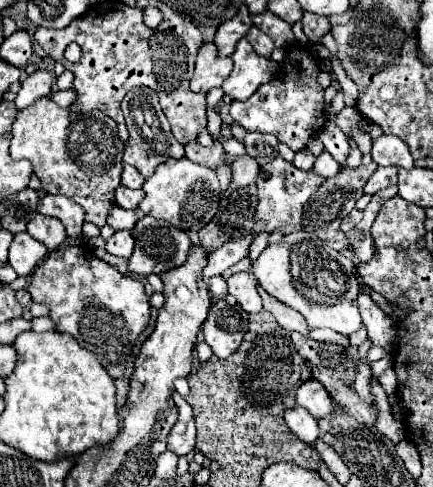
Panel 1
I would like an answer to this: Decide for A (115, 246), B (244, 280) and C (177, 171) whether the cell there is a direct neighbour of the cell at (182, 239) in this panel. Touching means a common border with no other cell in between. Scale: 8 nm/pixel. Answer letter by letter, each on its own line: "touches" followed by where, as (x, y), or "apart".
A: touches (134, 244)
B: apart
C: touches (165, 221)

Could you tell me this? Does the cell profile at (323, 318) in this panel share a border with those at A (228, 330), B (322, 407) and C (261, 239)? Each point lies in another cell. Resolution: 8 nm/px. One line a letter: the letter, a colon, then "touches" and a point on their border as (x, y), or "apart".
A: apart
B: apart
C: touches (260, 253)

